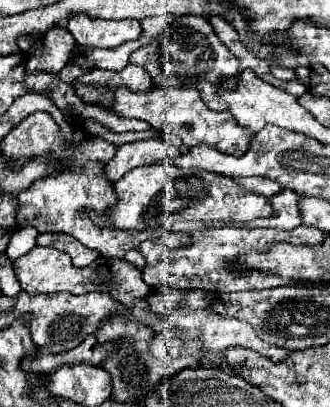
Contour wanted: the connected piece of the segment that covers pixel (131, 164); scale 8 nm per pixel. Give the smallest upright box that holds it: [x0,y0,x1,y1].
[105,139,179,183]

